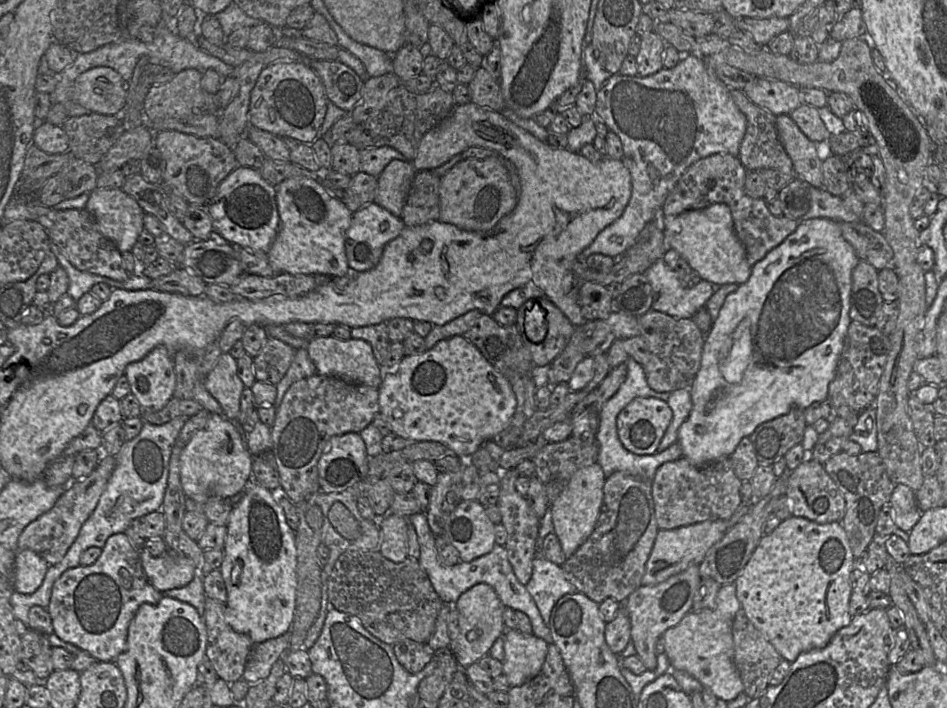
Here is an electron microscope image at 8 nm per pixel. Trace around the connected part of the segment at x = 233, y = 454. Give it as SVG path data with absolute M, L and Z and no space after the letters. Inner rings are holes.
M210 413L205 428L197 431L182 448L180 479L187 498L204 503L209 497L229 499L244 490L252 478L253 456L231 420Z

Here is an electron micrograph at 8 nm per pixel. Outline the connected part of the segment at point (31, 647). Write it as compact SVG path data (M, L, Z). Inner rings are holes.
M28 629L21 637L22 662L35 674L38 682L44 682L53 672L51 665L52 646L48 637Z

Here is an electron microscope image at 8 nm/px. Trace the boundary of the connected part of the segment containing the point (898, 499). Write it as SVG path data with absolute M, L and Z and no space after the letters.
M897 484L889 503L893 509L896 526L905 532L910 532L922 515L916 503L915 491L903 484Z

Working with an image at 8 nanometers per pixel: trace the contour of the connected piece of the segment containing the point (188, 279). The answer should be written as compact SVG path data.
M178 266L172 273L152 279L152 288L169 293L199 296L205 295L207 284L186 268Z

